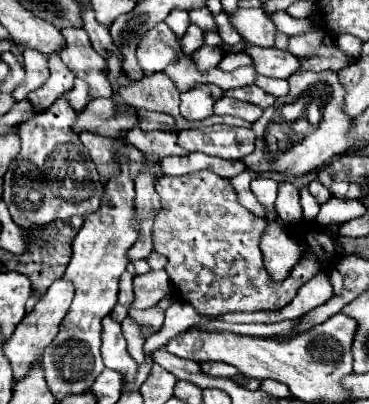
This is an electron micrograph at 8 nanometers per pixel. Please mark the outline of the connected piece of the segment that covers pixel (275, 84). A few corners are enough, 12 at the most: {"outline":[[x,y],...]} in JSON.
{"outline":[[256,76],[256,86],[272,96],[288,94],[288,80]]}

